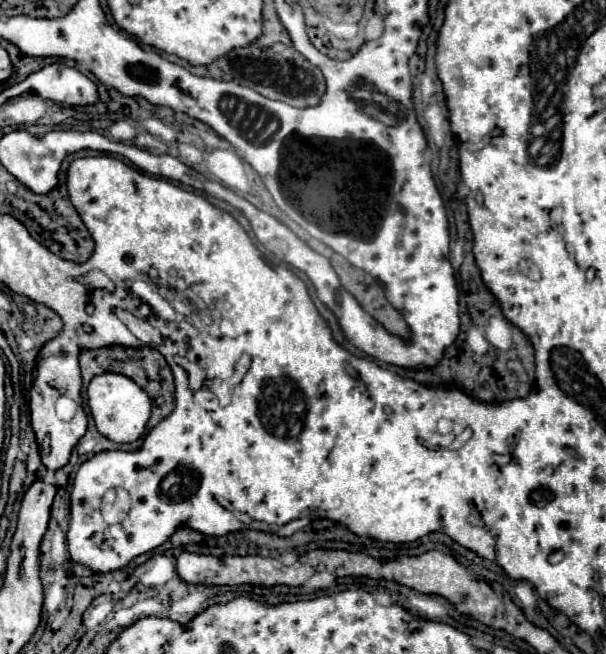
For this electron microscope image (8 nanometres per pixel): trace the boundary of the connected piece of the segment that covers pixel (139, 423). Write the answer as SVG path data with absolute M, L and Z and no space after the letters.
M106 372L106 374L92 378L88 386L88 406L90 406L98 432L118 444L136 442L146 430L150 410L152 410L152 402L148 394L138 384L134 384L130 378L122 374L114 374L114 372Z

